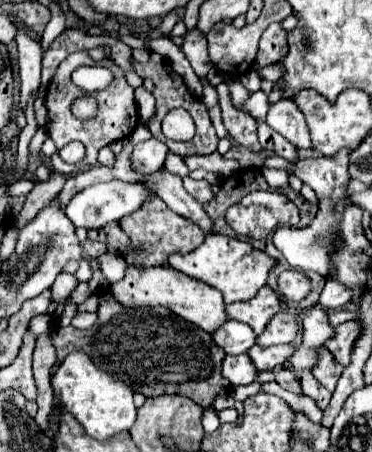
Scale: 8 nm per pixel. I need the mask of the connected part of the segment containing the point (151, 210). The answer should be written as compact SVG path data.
M157 196L147 198L147 202L143 202L143 206L135 214L121 218L119 224L121 224L123 232L129 236L129 246L127 246L127 254L125 254L125 262L129 268L131 266L133 268L135 266L137 268L165 266L167 258L171 254L189 254L205 240L205 232L201 228L197 228L195 222L187 222L187 218L169 210L167 204L163 200L159 200Z

